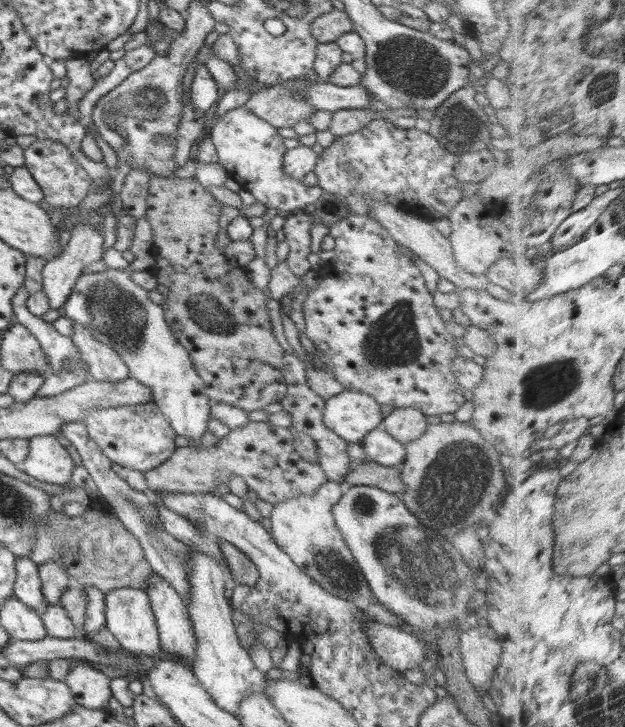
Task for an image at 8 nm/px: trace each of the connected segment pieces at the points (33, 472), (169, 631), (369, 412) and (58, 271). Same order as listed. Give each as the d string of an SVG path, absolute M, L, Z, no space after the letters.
M55 435L29 438L28 455L23 464L27 475L54 485L70 482L74 469L72 456Z
M150 574L145 589L153 611L162 654L186 659L189 663L195 658L195 637L191 628L191 621L187 614L187 606L182 601L180 594L158 574Z
M345 389L325 400L322 422L342 440L357 444L372 429L382 427L380 406L369 394Z
M80 224L74 226L71 230L70 242L64 249L61 255L54 257L47 261L47 263L40 269L43 278L43 293L47 296L50 304L50 310L62 310L64 303L70 293L78 277L82 274L84 266L102 261L103 257L103 236L100 235L92 224Z

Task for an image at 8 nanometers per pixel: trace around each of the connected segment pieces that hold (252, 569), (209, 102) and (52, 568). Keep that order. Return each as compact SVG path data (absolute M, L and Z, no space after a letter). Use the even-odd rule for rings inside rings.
M216 539L220 550L222 550L222 558L228 564L228 570L231 578L235 580L237 585L254 586L259 578L258 568L254 566L250 558L243 552L240 552L236 546L232 546L230 542L224 539Z
M198 66L191 84L189 102L198 115L205 115L218 103L218 86L206 66Z
M46 562L38 565L43 602L48 605L59 605L61 597L68 590L66 570L60 562Z

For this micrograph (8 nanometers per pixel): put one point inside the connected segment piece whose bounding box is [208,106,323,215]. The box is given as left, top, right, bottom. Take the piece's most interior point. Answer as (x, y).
(250, 151)

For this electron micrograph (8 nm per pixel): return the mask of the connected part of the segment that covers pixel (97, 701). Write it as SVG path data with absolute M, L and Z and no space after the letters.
M73 661L63 681L70 688L76 705L90 710L106 708L112 696L110 678L106 676L104 669L87 662Z

